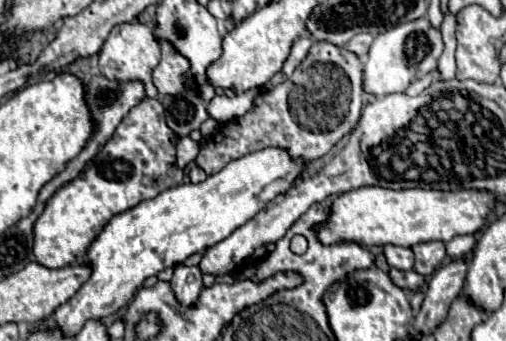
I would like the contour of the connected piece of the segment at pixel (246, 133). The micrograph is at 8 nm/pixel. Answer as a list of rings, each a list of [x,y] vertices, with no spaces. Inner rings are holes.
[[[323,41],[313,43],[307,59],[287,81],[271,91],[261,93],[253,101],[251,111],[235,119],[235,125],[231,123],[221,127],[201,145],[197,165],[207,175],[213,175],[221,171],[229,161],[265,147],[283,147],[291,153],[291,157],[307,163],[321,159],[345,133],[351,131],[351,127],[357,125],[363,95],[361,81],[363,63],[355,53]],[[353,95],[357,95],[357,101]],[[347,119],[351,119],[351,125],[343,125]]]

